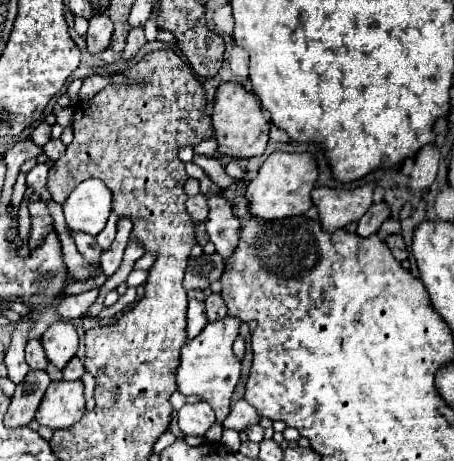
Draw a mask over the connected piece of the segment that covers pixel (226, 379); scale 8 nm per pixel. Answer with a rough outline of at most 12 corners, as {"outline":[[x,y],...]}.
{"outline":[[241,320],[209,322],[181,348],[177,390],[231,410]]}

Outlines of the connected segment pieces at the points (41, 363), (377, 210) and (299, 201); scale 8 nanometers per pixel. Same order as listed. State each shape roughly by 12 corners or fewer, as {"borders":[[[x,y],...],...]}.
{"borders":[[[41,340],[27,342],[25,360],[33,370],[45,370],[49,360]],[[373,204],[359,220],[357,234],[375,234],[387,218],[389,206]],[[273,152],[247,186],[249,214],[301,216],[319,178],[313,154]]]}

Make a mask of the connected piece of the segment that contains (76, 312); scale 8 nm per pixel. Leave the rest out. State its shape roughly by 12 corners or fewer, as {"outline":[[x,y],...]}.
{"outline":[[97,290],[63,298],[59,308],[65,320],[81,318],[95,302]]}

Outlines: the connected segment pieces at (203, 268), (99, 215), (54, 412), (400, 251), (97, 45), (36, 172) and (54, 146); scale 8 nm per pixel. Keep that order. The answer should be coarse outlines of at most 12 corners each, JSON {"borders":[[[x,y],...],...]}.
{"borders":[[[215,254],[189,258],[185,290],[205,290],[223,274]],[[101,180],[81,182],[65,200],[73,232],[97,236],[113,206]],[[51,382],[35,420],[71,428],[85,412],[83,382]],[[401,234],[385,238],[389,250],[399,262],[407,258]],[[107,14],[89,18],[85,42],[91,54],[109,46],[113,24]],[[37,164],[27,172],[27,190],[41,196],[49,166]],[[49,140],[43,152],[49,160],[59,160],[65,152],[61,140]]]}

